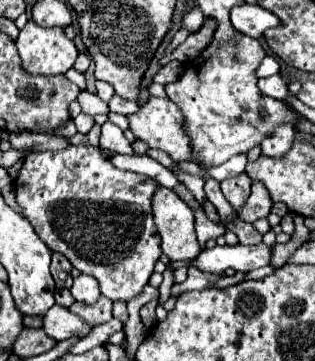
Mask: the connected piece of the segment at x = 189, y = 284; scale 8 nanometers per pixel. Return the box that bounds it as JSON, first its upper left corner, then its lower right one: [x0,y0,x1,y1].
[172,267,220,293]

